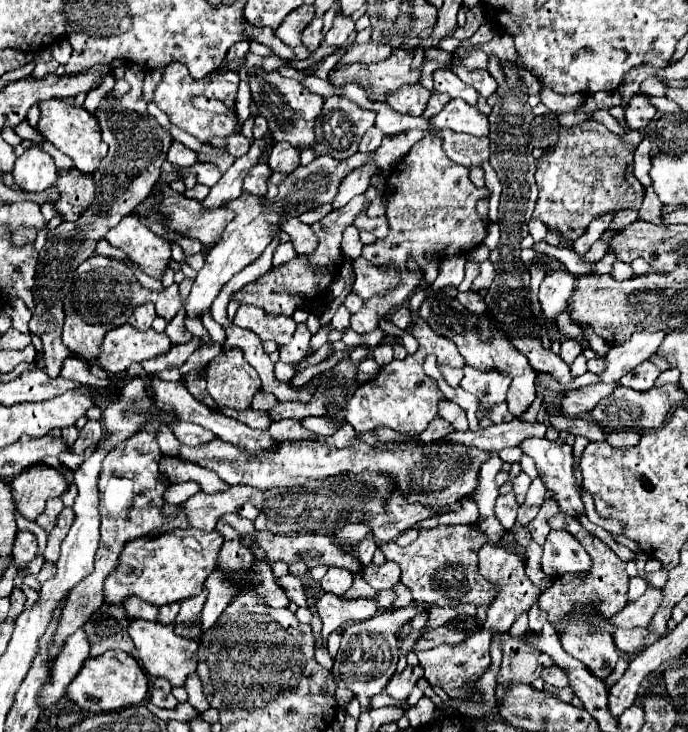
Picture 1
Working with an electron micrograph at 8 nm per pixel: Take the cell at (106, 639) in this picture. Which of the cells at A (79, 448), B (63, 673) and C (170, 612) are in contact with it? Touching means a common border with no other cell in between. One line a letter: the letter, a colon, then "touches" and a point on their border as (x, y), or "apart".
A: apart
B: touches (88, 639)
C: apart

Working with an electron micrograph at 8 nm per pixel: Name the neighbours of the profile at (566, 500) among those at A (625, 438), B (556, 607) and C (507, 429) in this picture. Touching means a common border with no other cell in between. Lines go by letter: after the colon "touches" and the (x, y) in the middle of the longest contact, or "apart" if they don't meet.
A: apart
B: touches (567, 513)
C: touches (530, 437)

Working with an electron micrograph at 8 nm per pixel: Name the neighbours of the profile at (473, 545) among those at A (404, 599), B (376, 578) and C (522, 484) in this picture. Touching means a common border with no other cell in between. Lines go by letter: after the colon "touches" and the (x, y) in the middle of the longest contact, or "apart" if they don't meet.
A: touches (407, 588)
B: touches (397, 566)
C: apart

